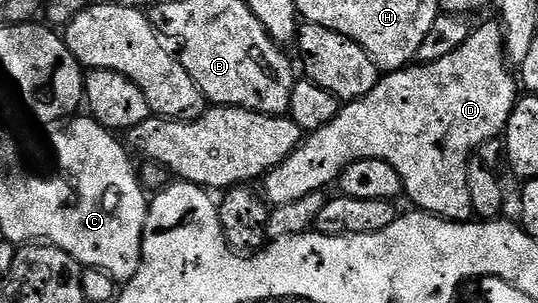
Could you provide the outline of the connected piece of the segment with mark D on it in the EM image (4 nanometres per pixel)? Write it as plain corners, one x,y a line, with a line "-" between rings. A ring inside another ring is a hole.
497,21
486,22
483,26
475,25
468,40
464,40
456,52
435,62
411,64
404,70
383,73
376,88
372,88
372,92
363,98
345,103
332,124
309,131
288,160
265,175
261,183
263,186
260,186
261,193
271,207
292,204
292,200
300,200
300,196
308,196
308,192
333,187
344,168
356,160
384,160
384,164
392,164
392,168
400,172
405,197
410,197
418,205
415,207
419,211
434,214
448,222
471,221
475,217
472,196
468,192
468,168
472,152
505,131
519,97
520,86
515,71
506,61
501,25

